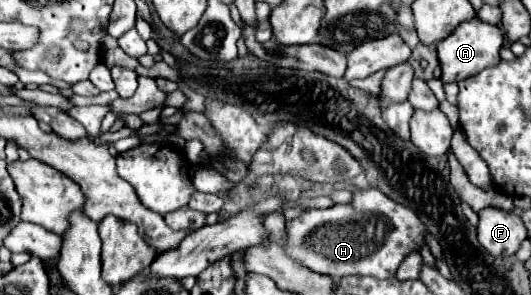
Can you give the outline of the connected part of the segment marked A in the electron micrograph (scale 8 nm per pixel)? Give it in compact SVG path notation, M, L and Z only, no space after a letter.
M471 18L465 20L461 26L457 26L453 30L453 34L449 34L445 40L441 40L437 44L437 58L441 64L441 80L443 82L459 82L469 78L471 74L481 72L483 68L489 66L497 66L499 64L499 50L503 46L503 32L499 26L493 24L485 24L479 18Z

